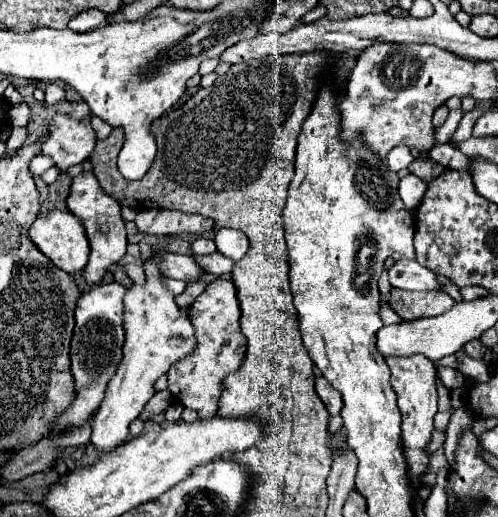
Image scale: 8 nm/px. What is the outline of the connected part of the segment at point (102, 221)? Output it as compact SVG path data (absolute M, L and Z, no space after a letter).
M82 172L72 180L70 194L66 198L66 208L82 222L88 242L90 242L90 262L84 268L84 278L90 284L98 284L104 278L110 264L116 264L126 252L126 226L124 226L124 220L120 214L122 208L112 196L108 196L100 188L100 184L92 172Z

